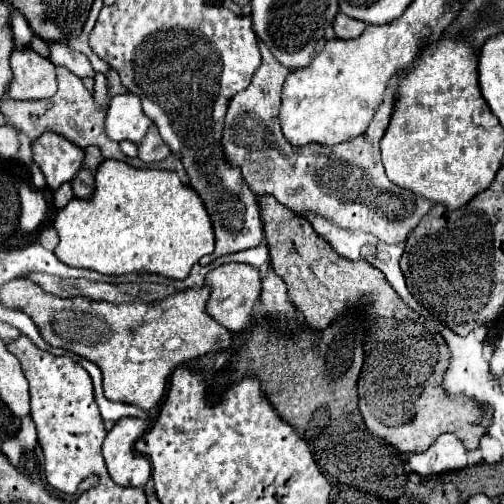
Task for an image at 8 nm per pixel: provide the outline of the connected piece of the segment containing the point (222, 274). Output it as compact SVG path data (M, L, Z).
M225 263L217 269L213 269L211 273L207 273L205 285L211 289L209 301L205 305L207 315L211 315L223 327L229 327L231 333L235 333L235 331L239 333L243 327L247 327L251 323L253 305L255 305L257 297L261 295L259 269L255 269L251 265L243 265L243 263Z

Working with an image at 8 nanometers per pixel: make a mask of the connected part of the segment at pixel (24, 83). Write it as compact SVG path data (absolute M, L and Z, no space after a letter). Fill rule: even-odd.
M33 49L13 51L11 55L13 83L9 87L9 97L17 101L37 101L49 99L57 91L55 65Z

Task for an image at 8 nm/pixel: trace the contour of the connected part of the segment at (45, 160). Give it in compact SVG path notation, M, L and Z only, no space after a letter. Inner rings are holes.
M43 133L33 143L33 161L41 167L47 185L55 191L63 183L69 183L79 169L83 167L83 149L73 143L67 143L57 133Z

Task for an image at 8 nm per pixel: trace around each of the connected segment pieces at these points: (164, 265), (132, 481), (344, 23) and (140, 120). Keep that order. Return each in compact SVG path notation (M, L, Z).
M103 161L95 173L95 193L89 201L73 199L61 209L53 223L59 245L57 257L71 267L85 267L103 275L127 275L127 273L159 273L171 279L185 279L191 267L215 249L215 233L211 217L199 199L199 195L185 183L181 183L175 171L159 169L135 169L123 161Z
M123 417L103 441L103 457L109 475L121 487L143 487L151 477L149 459L135 449L135 441L143 437L145 427L145 421L137 417Z
M337 13L335 21L333 21L333 29L335 29L335 35L339 39L355 39L359 37L363 31L365 31L365 23L359 21L359 19L351 19L343 13Z
M125 93L109 101L107 115L105 115L105 135L111 141L119 143L127 139L137 145L147 133L149 125L151 125L151 119L143 115L137 95Z

